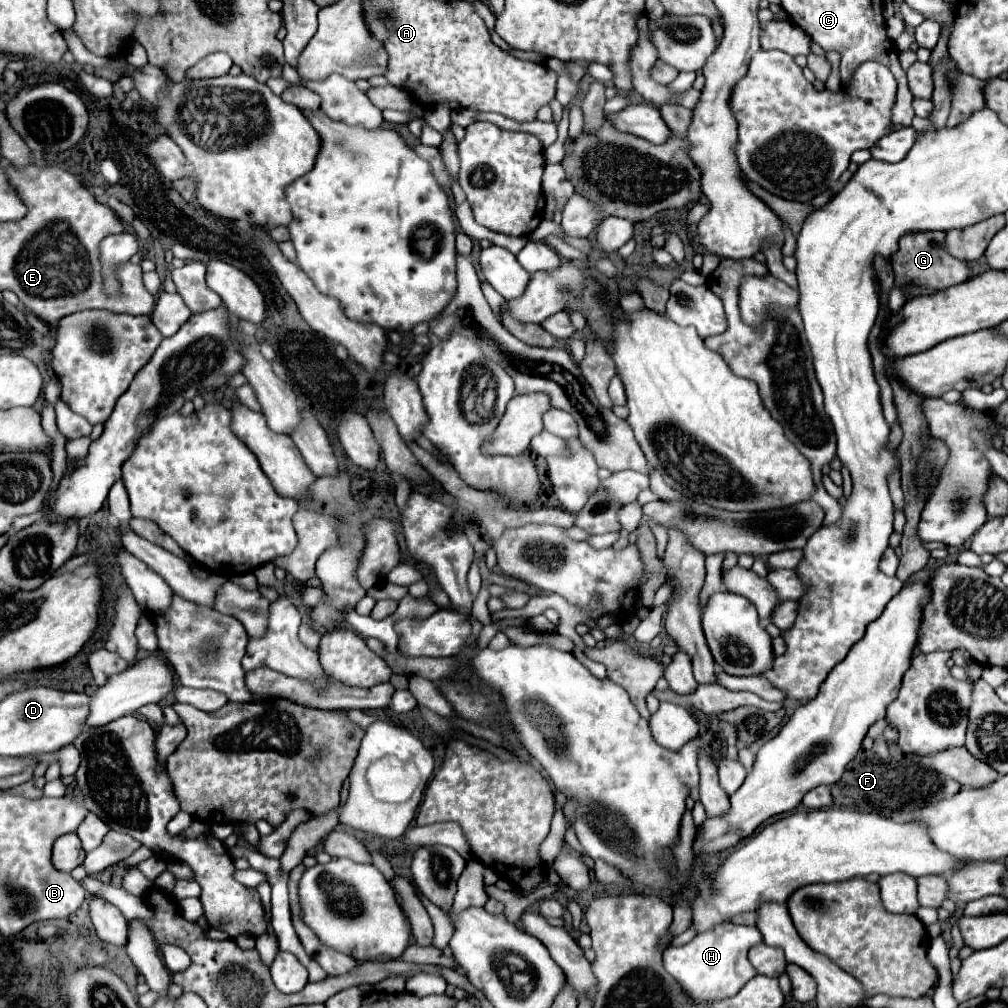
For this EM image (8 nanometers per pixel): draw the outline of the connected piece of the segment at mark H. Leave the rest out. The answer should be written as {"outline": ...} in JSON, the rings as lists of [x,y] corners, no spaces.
{"outline":[[[721,922],[713,930],[697,934],[689,944],[669,946],[663,954],[665,970],[683,986],[683,990],[699,1002],[715,1002],[733,996],[743,984],[747,984],[757,972],[747,960],[751,946],[763,942],[761,932],[755,926],[737,926]]]}

